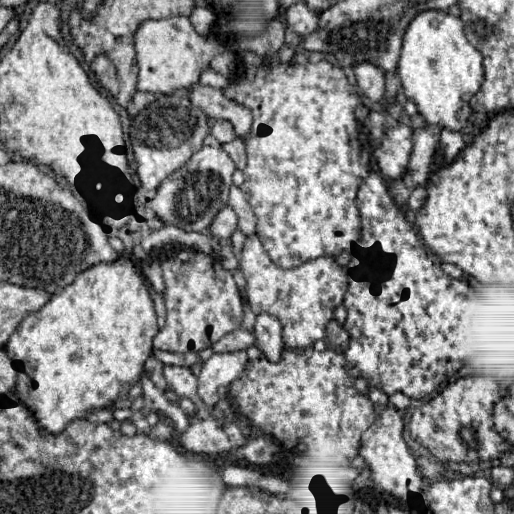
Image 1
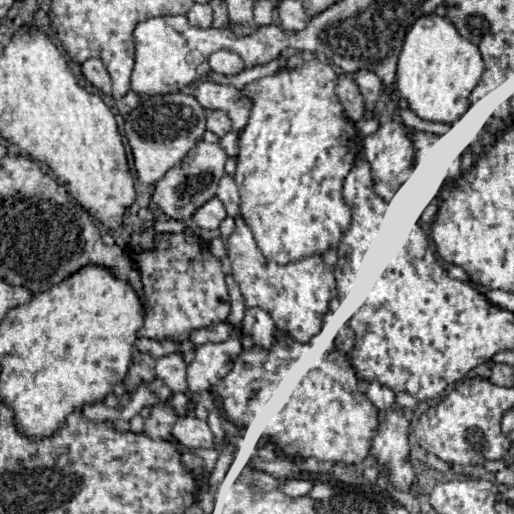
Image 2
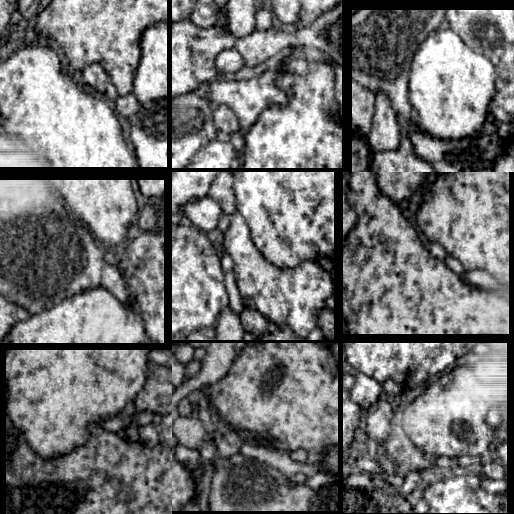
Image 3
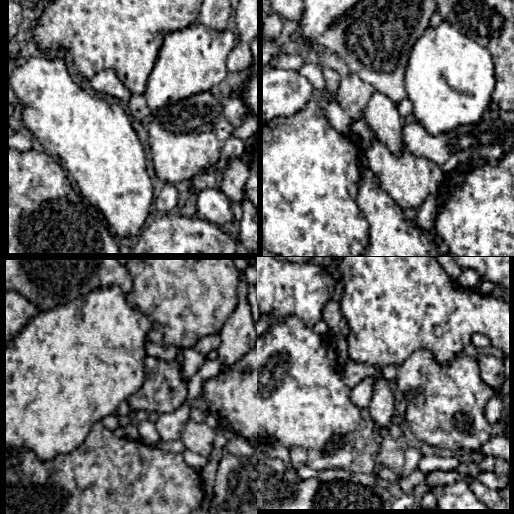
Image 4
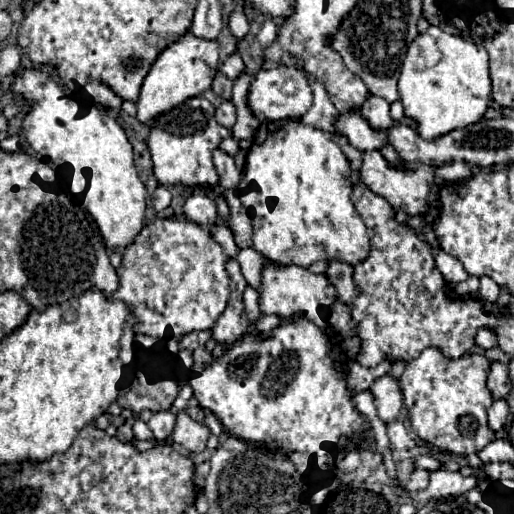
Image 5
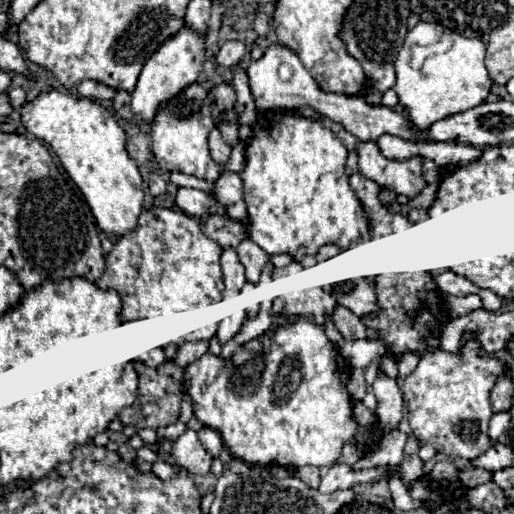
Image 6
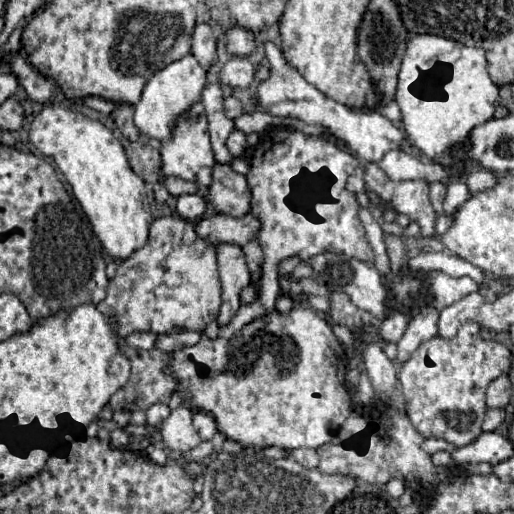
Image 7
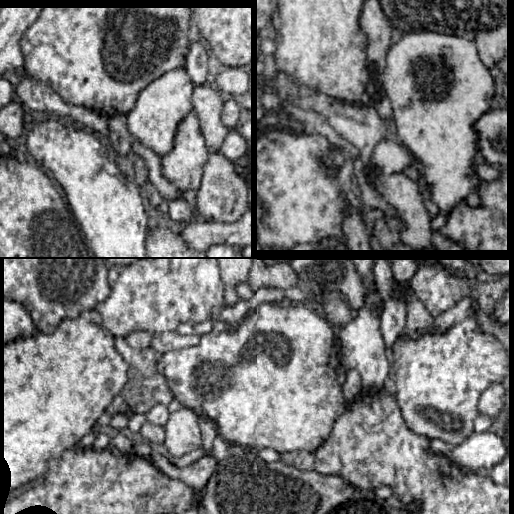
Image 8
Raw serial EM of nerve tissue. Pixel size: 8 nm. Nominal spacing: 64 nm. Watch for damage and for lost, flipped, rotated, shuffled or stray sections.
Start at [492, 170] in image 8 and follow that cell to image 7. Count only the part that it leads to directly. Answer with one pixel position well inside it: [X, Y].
[482, 179]

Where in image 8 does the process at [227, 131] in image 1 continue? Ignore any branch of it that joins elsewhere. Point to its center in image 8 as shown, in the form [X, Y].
[230, 118]

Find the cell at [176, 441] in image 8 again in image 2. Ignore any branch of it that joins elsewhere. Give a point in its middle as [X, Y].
[194, 433]

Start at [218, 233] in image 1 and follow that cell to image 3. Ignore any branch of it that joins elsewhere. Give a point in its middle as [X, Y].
[204, 214]

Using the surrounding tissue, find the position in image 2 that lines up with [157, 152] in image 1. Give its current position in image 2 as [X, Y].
[151, 148]

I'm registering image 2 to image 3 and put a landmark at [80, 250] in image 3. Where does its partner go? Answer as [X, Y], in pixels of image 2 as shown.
[79, 236]

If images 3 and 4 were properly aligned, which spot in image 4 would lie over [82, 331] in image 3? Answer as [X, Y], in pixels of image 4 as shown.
[94, 326]

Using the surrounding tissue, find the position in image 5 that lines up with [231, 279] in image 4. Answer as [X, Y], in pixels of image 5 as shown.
[226, 276]

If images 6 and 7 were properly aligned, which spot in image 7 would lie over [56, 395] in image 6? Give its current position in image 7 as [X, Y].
[52, 382]

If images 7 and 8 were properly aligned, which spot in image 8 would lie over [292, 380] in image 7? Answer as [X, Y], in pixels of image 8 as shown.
[286, 383]

